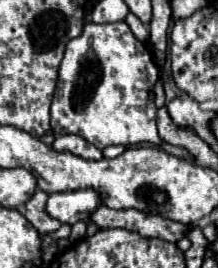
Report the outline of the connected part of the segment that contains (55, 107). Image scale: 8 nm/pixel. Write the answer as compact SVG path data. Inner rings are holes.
M125 21L119 23L87 23L85 31L81 37L75 37L67 43L65 57L59 65L59 79L51 103L51 129L55 135L79 135L85 141L93 143L99 149L105 149L109 145L137 145L137 143L153 143L171 151L173 155L181 157L187 155L185 149L181 147L171 147L165 145L159 135L157 135L157 125L155 125L155 111L157 107L153 103L153 85L157 81L157 67L153 63L153 55L149 53L147 45L137 41L135 35L131 33L129 25Z

